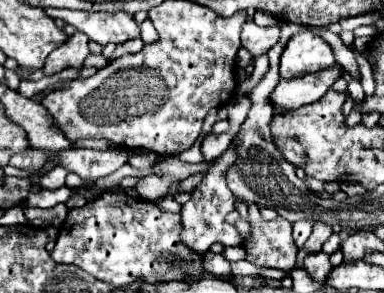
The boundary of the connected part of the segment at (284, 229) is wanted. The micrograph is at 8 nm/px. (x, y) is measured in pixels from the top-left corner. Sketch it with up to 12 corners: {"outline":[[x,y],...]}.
{"outline":[[248,206],[251,237],[243,241],[245,261],[293,271],[297,245],[293,223],[265,221]]}

